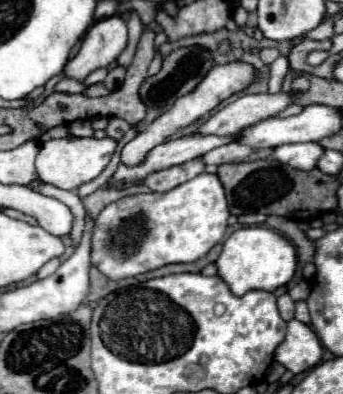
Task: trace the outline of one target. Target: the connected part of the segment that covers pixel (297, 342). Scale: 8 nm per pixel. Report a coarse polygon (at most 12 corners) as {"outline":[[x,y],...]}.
{"outline":[[291,319],[275,361],[299,375],[321,361],[309,325]]}

